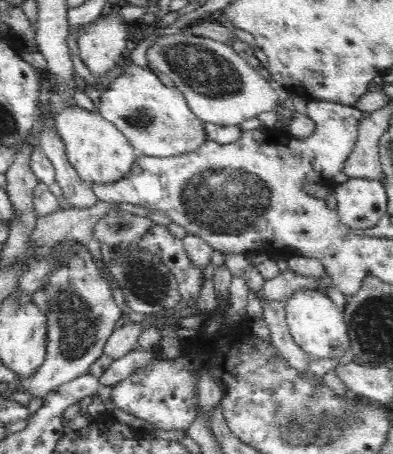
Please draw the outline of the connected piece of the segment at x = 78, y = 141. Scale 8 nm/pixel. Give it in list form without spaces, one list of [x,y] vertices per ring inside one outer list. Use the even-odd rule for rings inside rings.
[[[77,106],[72,108],[62,109],[56,117],[58,133],[65,140],[67,156],[71,166],[78,171],[80,178],[83,181],[93,185],[110,184],[121,181],[126,178],[127,174],[131,170],[134,170],[136,163],[138,162],[138,156],[135,153],[134,147],[127,139],[127,136],[116,125],[108,122],[101,117],[98,112],[91,113],[85,109],[81,109]]]

